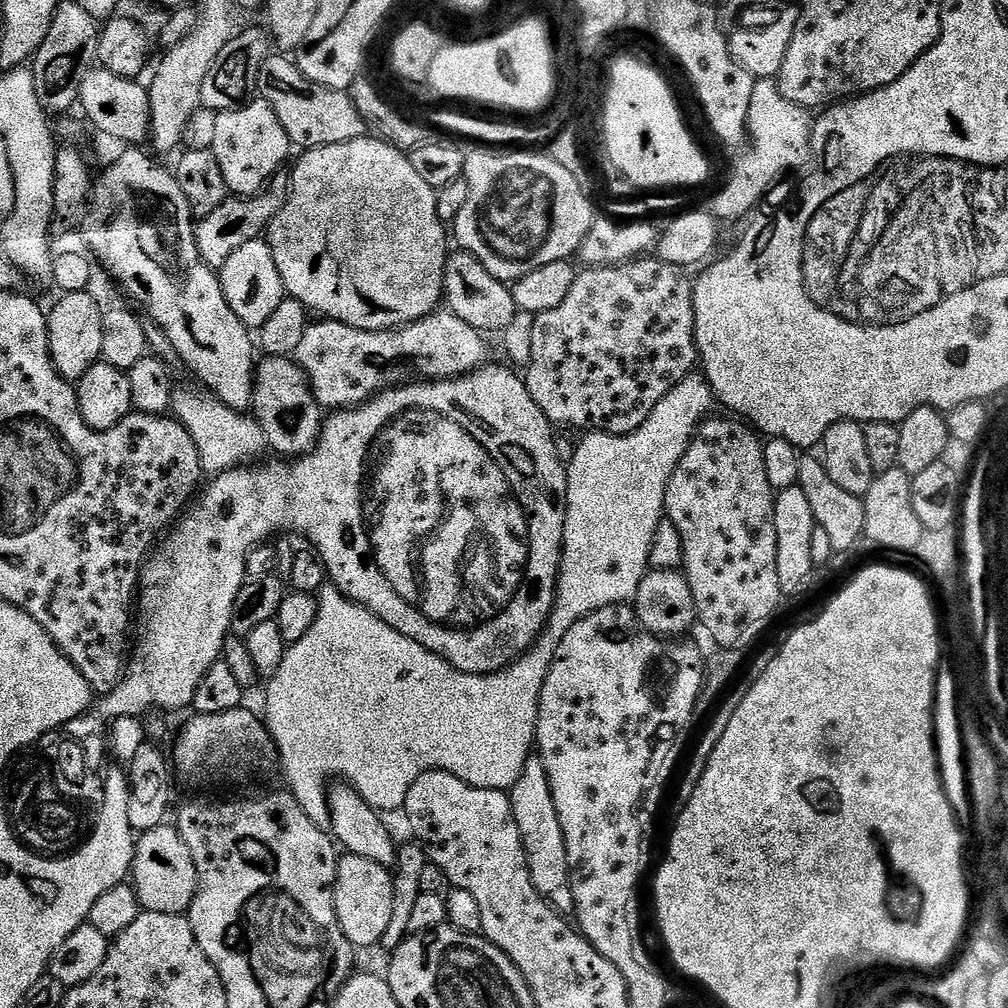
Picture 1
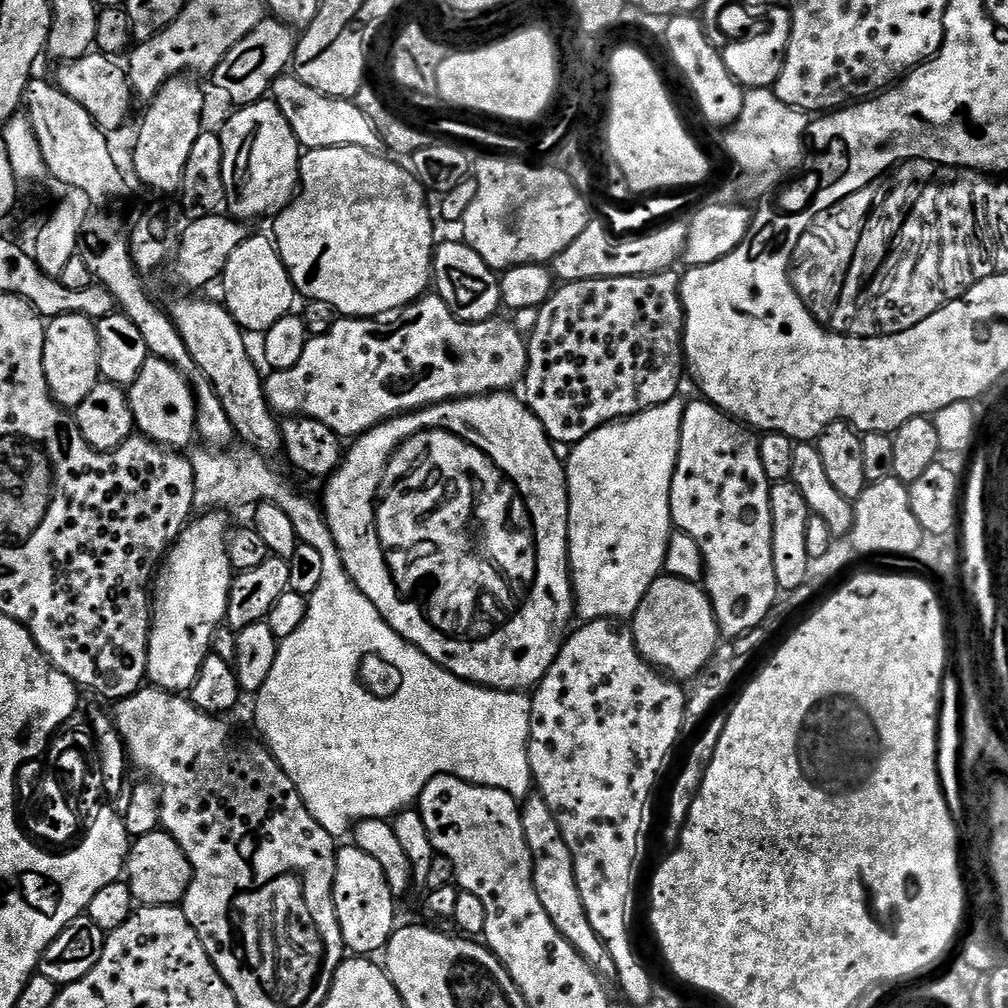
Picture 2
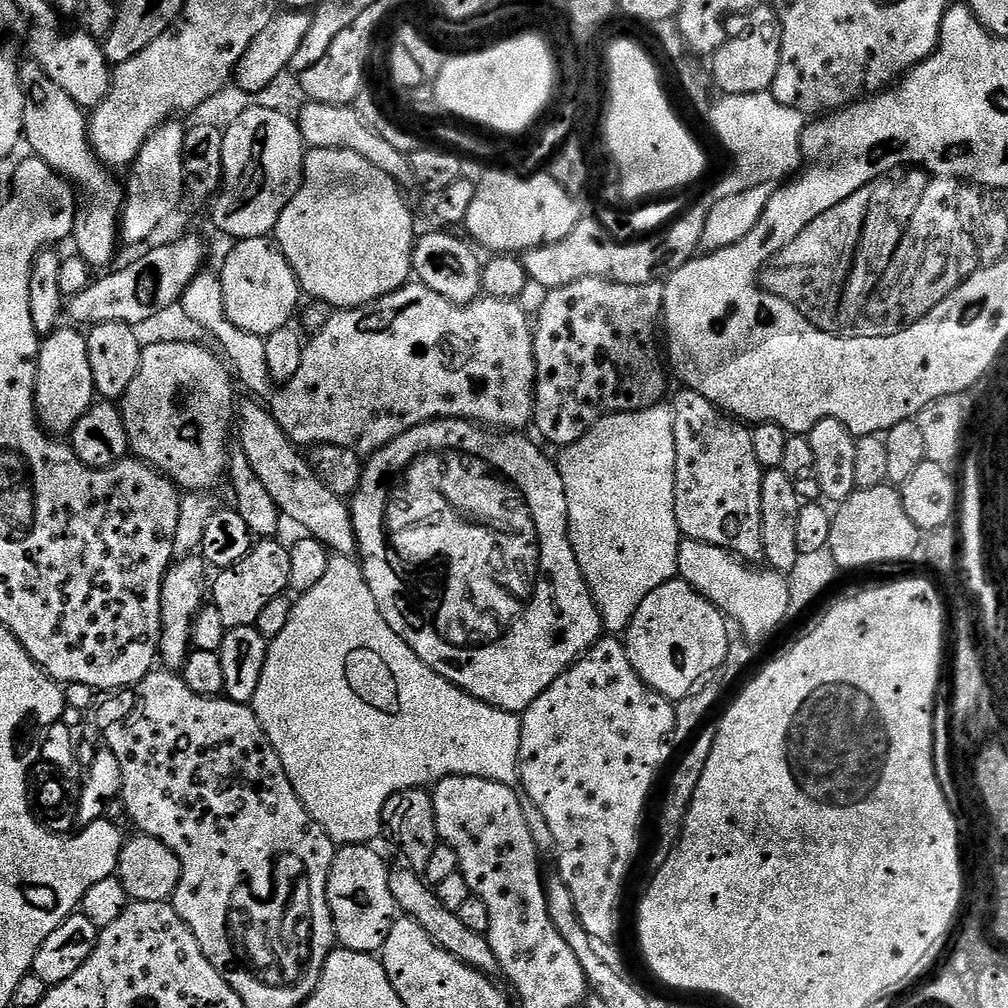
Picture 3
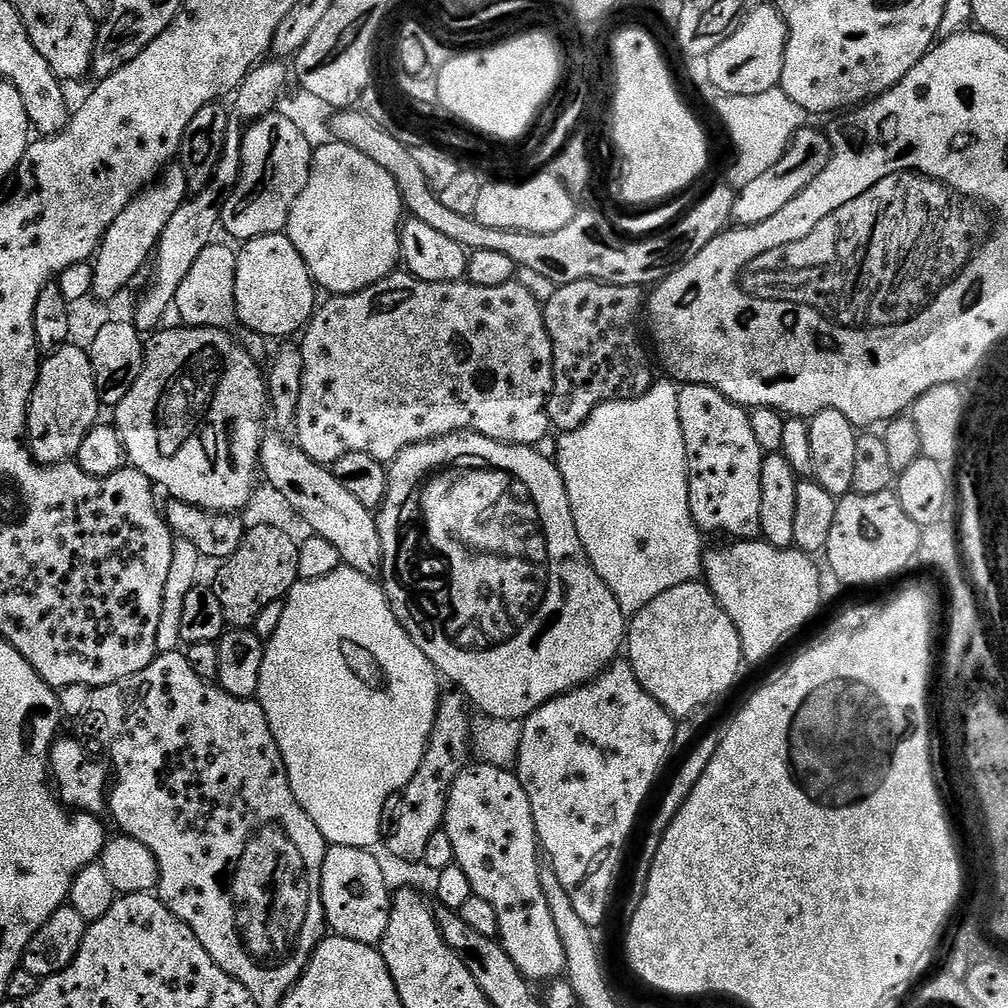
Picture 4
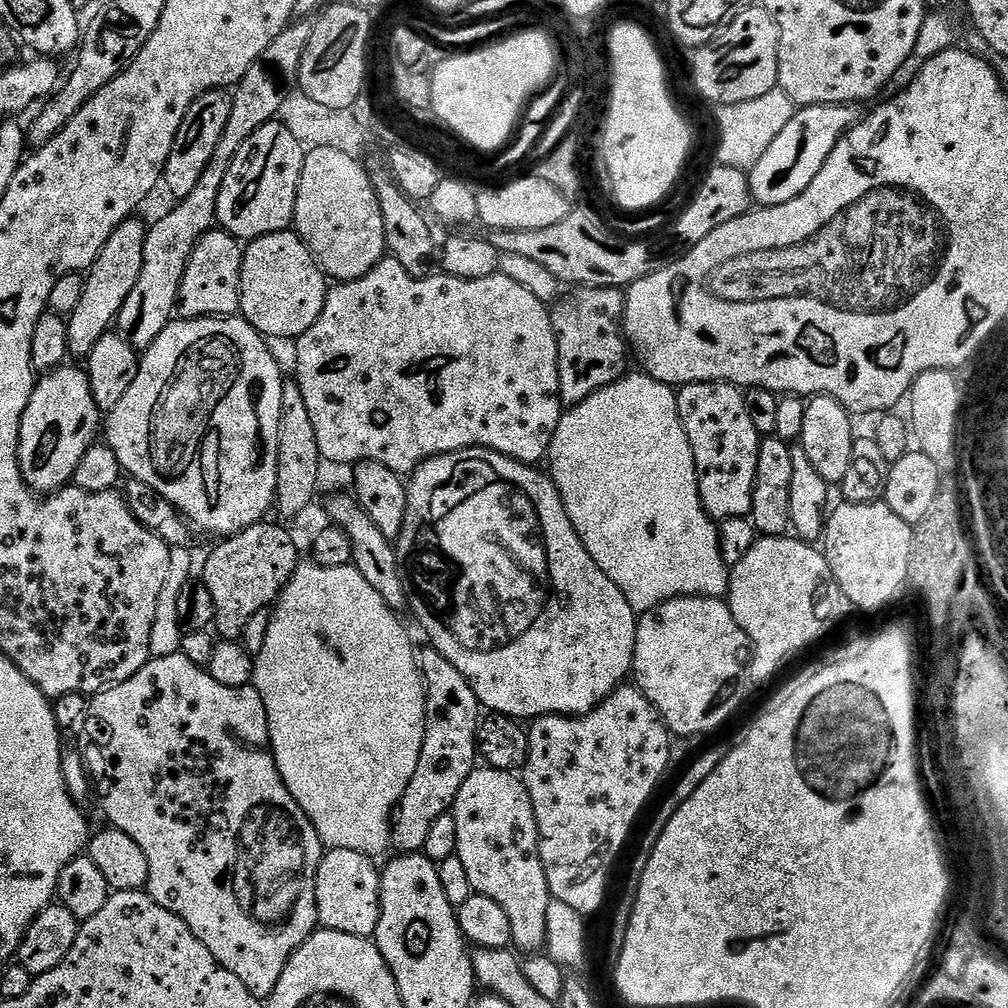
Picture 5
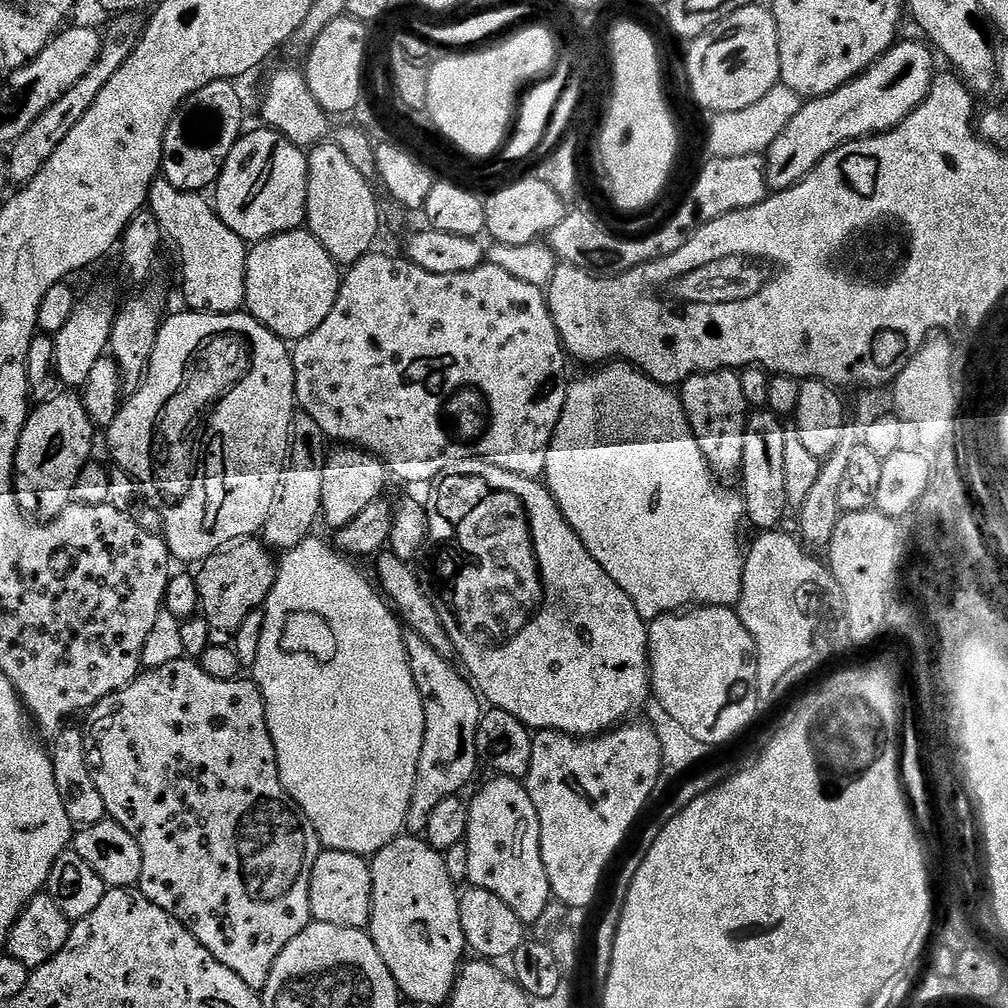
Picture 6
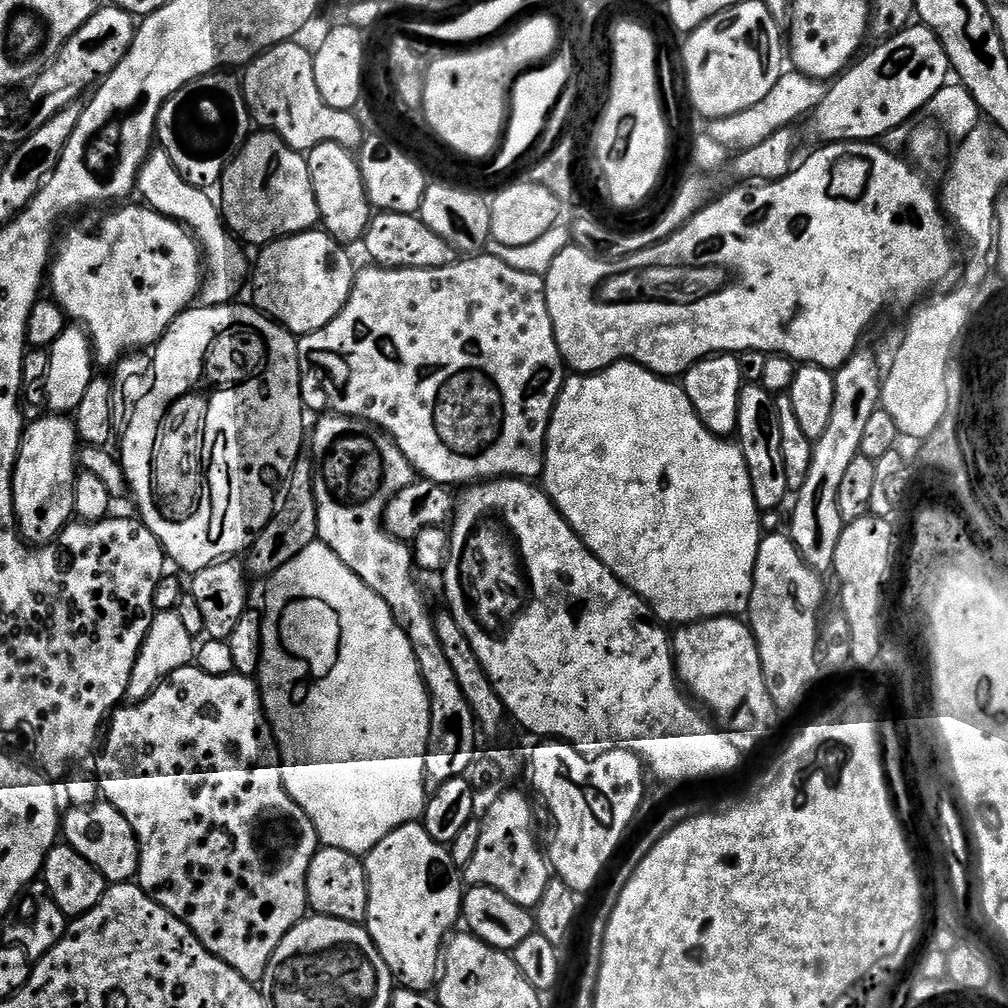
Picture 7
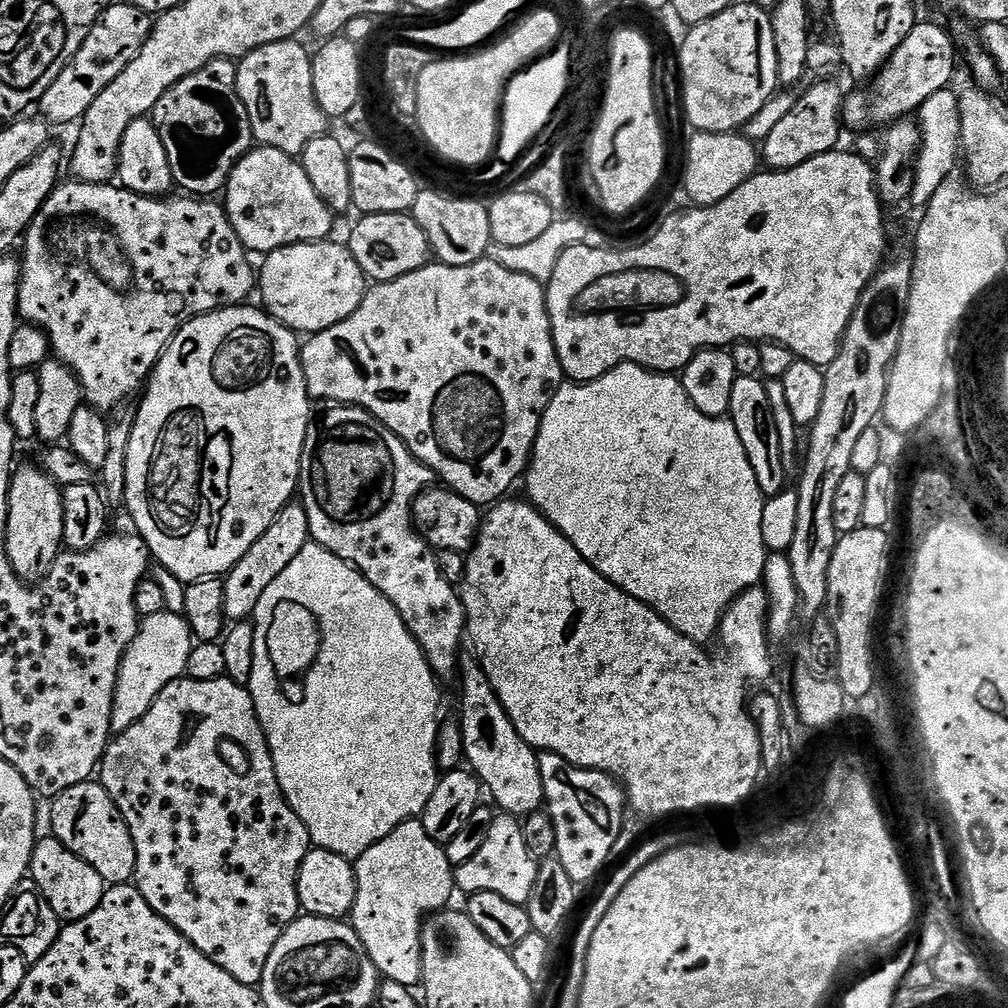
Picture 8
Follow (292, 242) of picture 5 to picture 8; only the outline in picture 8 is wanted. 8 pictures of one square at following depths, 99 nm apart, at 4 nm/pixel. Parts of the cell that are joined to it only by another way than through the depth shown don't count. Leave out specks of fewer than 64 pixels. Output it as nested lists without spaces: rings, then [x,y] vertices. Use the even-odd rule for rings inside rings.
[[[331,239],[315,240],[309,244],[291,244],[267,253],[264,265],[258,268],[258,296],[264,299],[263,307],[268,315],[285,324],[297,334],[315,334],[350,318],[358,306],[362,306],[364,293],[370,284],[364,271],[354,262],[350,250],[343,244],[332,244]]]

